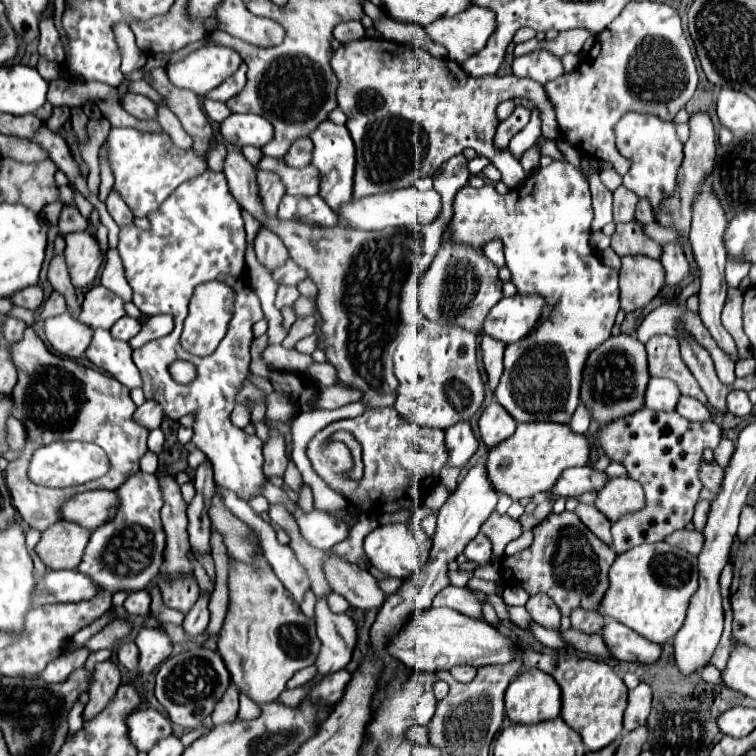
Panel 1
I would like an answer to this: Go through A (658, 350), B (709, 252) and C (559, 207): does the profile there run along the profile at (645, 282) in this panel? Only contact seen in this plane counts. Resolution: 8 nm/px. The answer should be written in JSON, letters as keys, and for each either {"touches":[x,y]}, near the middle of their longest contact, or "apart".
{"A":"apart","B":"apart","C":{"touches":[619,288]}}

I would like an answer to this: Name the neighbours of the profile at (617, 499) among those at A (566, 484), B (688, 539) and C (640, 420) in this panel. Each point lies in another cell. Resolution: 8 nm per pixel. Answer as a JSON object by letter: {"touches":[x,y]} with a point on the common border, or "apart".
{"A":{"touches":[604,484]},"B":"apart","C":{"touches":[644,501]}}

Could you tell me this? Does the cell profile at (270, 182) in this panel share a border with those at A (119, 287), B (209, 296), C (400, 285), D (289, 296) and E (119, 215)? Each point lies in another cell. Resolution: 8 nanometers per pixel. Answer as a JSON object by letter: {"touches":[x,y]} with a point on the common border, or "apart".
{"A":"apart","B":"apart","C":{"touches":[260,198]},"D":"apart","E":"apart"}

